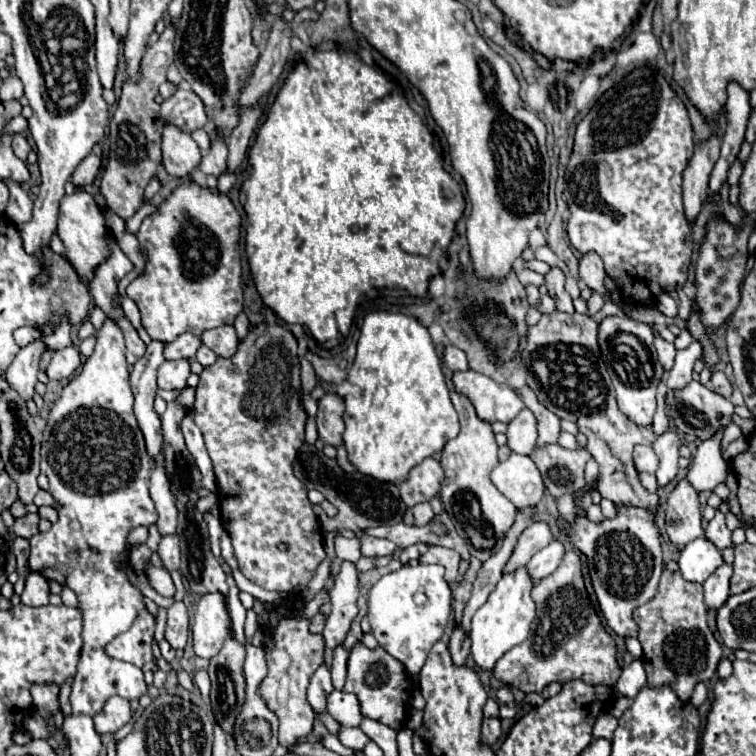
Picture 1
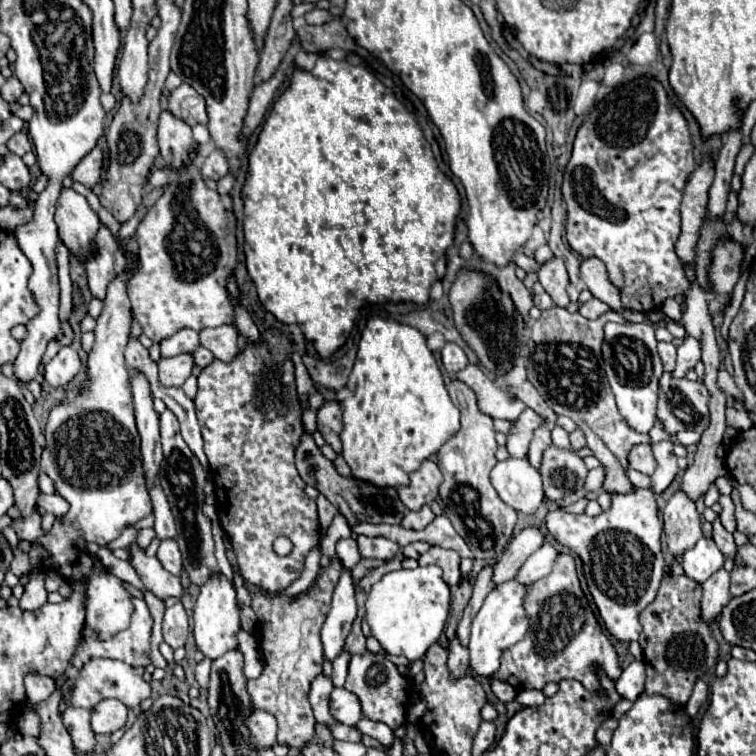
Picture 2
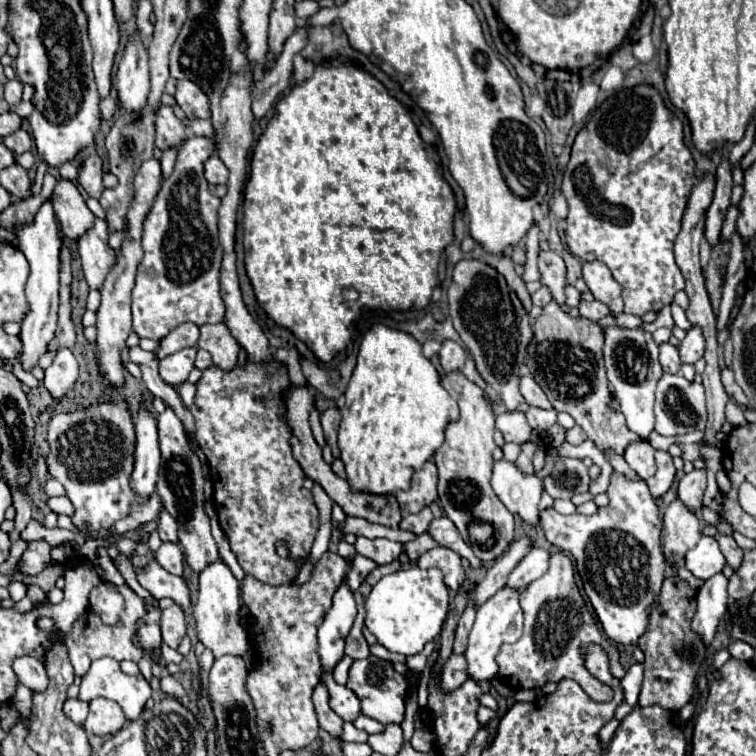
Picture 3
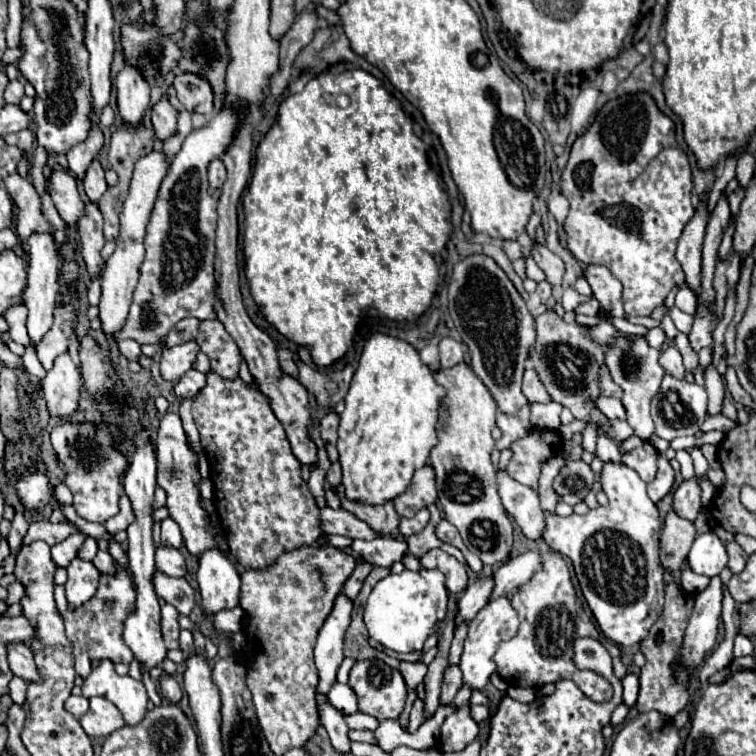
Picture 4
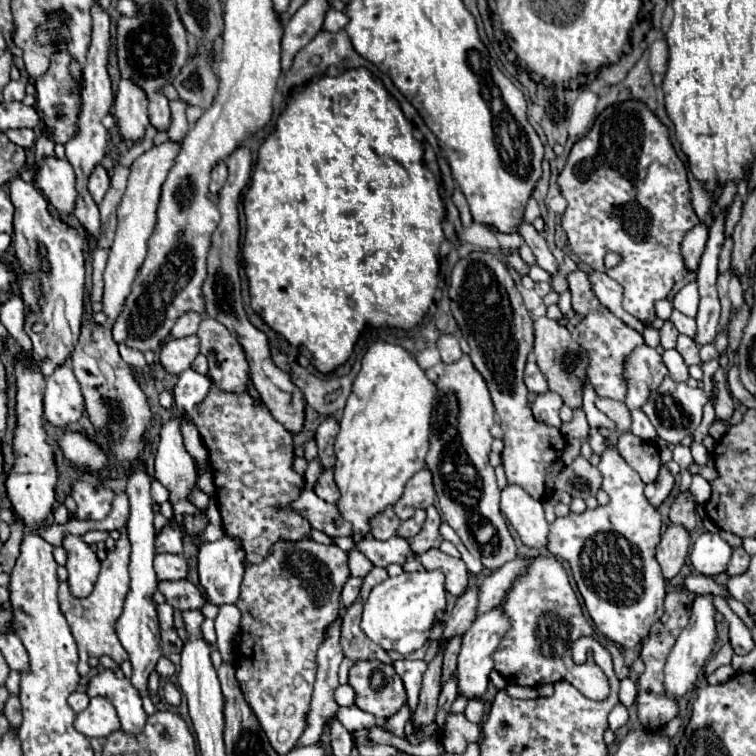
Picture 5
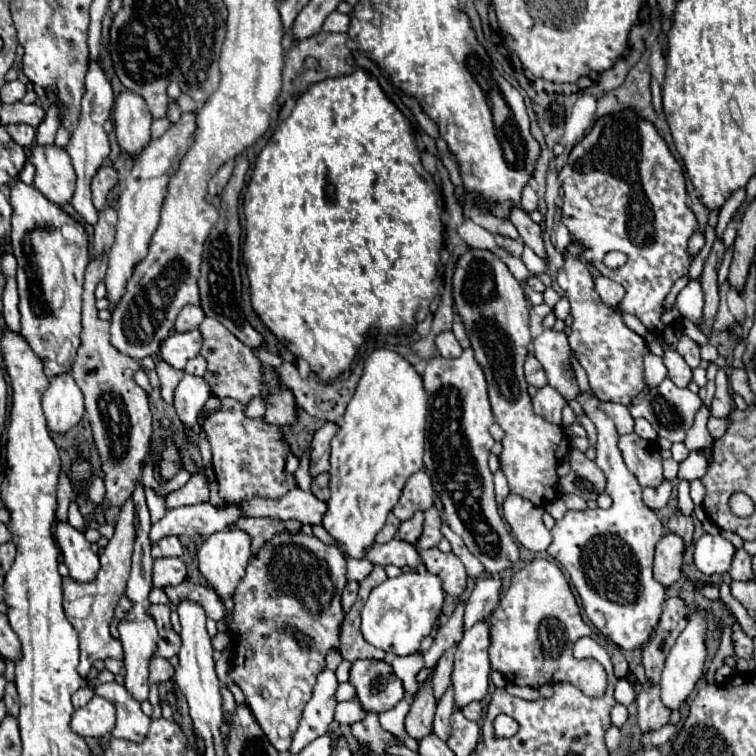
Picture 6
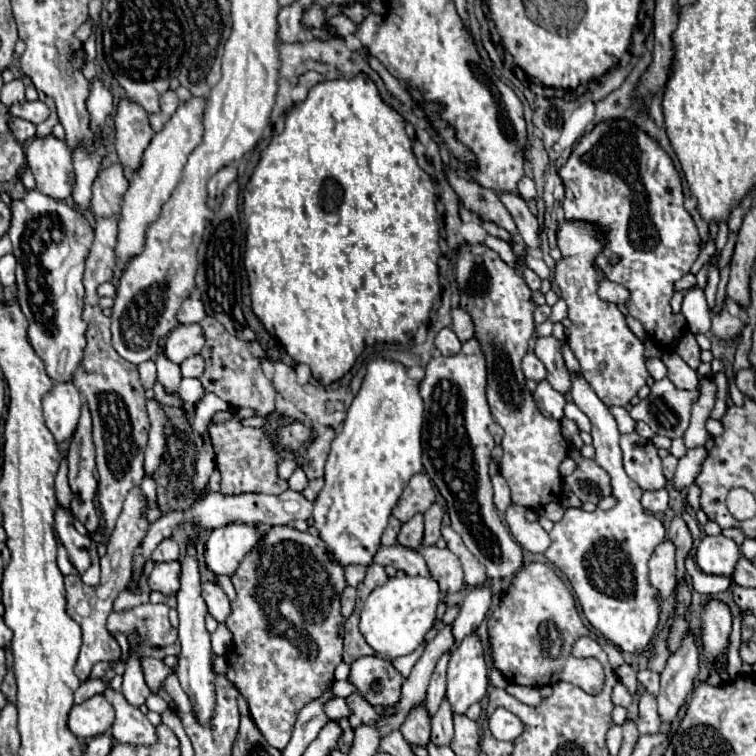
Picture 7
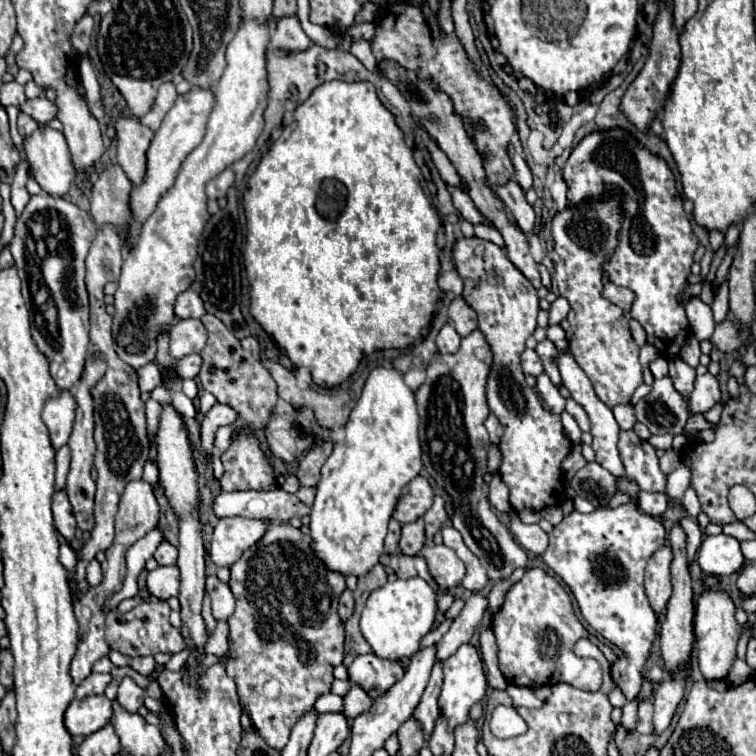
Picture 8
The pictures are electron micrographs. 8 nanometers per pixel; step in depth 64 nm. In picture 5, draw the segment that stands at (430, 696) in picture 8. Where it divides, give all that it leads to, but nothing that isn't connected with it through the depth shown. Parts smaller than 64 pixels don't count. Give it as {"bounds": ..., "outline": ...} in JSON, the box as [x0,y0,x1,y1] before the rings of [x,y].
{"bounds":[442,636,462,682],"outline":[[[454,636],[448,642],[446,656],[444,656],[444,666],[442,666],[442,682],[446,682],[456,670],[456,658],[458,658],[458,652],[460,652],[460,644],[462,644],[462,636]]]}

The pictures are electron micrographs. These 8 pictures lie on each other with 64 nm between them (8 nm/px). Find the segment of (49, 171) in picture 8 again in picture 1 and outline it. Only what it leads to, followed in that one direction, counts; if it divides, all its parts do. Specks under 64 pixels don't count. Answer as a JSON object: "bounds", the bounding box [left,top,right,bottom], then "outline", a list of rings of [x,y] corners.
{"bounds":[58,194,110,284],"outline":[[[72,194],[72,196],[62,198],[60,214],[58,214],[58,236],[64,242],[66,258],[78,272],[78,278],[84,284],[90,284],[98,264],[102,264],[110,256],[106,222],[104,222],[104,216],[102,216],[98,204],[94,202],[92,194]]]}

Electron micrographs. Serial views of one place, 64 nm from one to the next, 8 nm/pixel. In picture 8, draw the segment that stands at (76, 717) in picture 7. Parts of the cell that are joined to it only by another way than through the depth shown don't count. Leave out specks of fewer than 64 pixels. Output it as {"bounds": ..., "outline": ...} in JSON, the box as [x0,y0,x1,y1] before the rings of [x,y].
{"bounds":[64,696,112,736],"outline":[[[106,696],[72,700],[64,718],[66,728],[72,736],[90,736],[112,720],[112,702]]]}

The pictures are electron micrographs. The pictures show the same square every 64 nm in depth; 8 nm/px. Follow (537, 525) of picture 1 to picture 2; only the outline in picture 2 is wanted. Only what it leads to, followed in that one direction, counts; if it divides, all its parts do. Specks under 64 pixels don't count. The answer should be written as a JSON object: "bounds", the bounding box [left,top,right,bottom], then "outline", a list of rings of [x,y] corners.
{"bounds":[494,528,544,584],"outline":[[[524,528],[518,536],[510,540],[502,556],[498,558],[498,568],[494,570],[494,582],[502,584],[502,580],[510,580],[518,574],[526,558],[536,552],[544,544],[544,534],[538,528]]]}

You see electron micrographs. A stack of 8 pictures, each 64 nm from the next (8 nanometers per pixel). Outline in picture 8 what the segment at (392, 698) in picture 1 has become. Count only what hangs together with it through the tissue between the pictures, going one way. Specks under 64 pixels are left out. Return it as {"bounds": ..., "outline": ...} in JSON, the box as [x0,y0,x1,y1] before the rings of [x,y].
{"bounds":[348,654,404,700],"outline":[[[376,654],[356,656],[348,668],[350,682],[362,686],[372,700],[388,692],[388,688],[394,686],[402,676],[404,676],[404,668],[400,666],[400,662],[384,660],[378,658]]]}

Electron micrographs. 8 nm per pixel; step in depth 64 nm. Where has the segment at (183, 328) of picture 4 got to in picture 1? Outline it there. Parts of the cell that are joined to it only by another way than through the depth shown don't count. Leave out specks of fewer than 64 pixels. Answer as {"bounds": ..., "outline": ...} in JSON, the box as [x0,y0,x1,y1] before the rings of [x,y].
{"bounds":[164,334,200,360],"outline":[[[182,334],[178,340],[166,344],[164,348],[164,358],[166,360],[190,360],[194,358],[196,350],[200,348],[200,338],[194,334]]]}

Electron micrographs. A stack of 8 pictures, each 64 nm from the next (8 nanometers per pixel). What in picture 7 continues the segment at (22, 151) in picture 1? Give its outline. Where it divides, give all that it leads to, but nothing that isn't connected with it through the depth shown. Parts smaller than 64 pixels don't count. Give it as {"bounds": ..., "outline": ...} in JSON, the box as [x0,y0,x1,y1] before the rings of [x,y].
{"bounds":[10,120,36,144],"outline":[[[14,120],[12,126],[10,126],[14,138],[20,142],[20,144],[26,144],[28,140],[32,140],[36,136],[36,126],[30,124],[28,120]]]}

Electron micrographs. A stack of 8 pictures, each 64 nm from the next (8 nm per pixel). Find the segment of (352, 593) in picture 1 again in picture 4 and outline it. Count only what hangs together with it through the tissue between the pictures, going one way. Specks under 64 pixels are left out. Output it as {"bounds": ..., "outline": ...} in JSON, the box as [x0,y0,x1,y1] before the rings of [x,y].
{"bounds":[314,592,352,694],"outline":[[[340,592],[336,596],[332,612],[328,614],[324,626],[318,632],[314,660],[320,674],[318,692],[322,694],[326,694],[330,690],[330,684],[336,682],[336,670],[344,658],[342,646],[346,628],[350,626],[350,614],[352,614],[352,600],[344,592]]]}

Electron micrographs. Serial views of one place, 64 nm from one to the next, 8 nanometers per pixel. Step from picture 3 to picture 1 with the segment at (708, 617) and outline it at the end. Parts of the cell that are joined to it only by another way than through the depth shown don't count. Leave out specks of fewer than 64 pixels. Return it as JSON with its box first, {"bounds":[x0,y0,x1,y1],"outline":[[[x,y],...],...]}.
{"bounds":[704,562,732,608],"outline":[[[722,562],[722,566],[718,566],[716,572],[704,582],[704,602],[708,608],[720,608],[726,602],[730,596],[730,576],[732,566]]]}

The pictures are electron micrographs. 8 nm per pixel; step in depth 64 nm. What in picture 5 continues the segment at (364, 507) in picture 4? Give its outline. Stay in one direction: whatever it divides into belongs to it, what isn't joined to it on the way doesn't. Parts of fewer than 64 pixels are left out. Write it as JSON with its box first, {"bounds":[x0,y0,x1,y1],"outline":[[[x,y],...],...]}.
{"bounds":[370,506,400,540],"outline":[[[388,506],[386,510],[382,510],[370,518],[370,534],[378,540],[392,538],[396,534],[398,526],[400,526],[400,518],[394,514],[392,506]]]}

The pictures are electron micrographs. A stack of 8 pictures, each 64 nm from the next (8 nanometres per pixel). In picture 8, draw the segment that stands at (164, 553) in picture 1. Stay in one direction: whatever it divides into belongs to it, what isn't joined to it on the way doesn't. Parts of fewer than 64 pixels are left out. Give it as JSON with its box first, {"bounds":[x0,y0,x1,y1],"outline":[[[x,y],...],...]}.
{"bounds":[148,566,180,600],"outline":[[[158,566],[156,570],[152,570],[148,574],[150,582],[150,594],[154,594],[160,600],[168,600],[172,596],[178,596],[178,588],[180,588],[180,572],[178,566]]]}

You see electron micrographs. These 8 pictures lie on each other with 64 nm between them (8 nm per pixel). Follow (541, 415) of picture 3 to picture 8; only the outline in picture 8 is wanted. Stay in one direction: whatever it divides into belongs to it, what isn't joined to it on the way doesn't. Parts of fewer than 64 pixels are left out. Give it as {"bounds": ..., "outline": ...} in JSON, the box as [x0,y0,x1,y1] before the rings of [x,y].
{"bounds":[536,374,566,414],"outline":[[[542,374],[542,376],[538,378],[536,394],[538,394],[540,402],[544,404],[544,408],[550,410],[552,414],[562,414],[562,412],[564,412],[564,404],[566,404],[566,400],[562,398],[562,394],[558,392],[558,388],[550,382],[550,378],[548,378],[546,374]]]}

